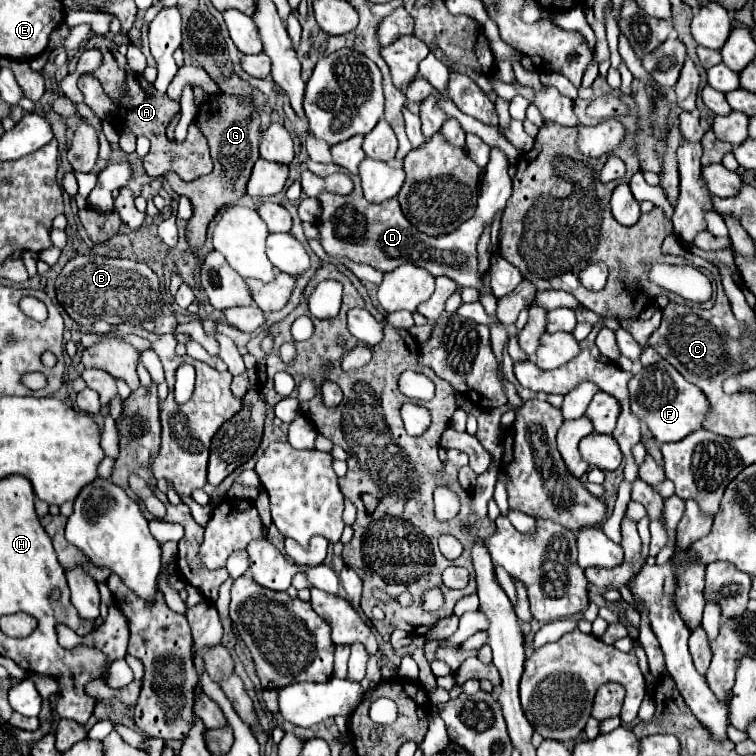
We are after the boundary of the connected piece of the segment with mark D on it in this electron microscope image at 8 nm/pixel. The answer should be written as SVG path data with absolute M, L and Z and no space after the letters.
M492 147L490 151L490 161L482 175L476 215L462 223L456 231L440 237L430 237L426 233L420 233L414 225L410 225L396 199L378 205L366 201L362 195L360 177L350 175L350 179L354 181L354 191L350 195L322 193L318 197L322 207L318 229L322 235L322 247L330 257L348 257L356 263L368 263L378 271L392 271L398 265L412 263L424 267L434 277L446 275L454 279L460 287L474 287L482 291L482 279L478 279L476 243L484 227L492 223L494 215L506 207L506 201L512 195L512 181L508 177L508 157L502 149Z

